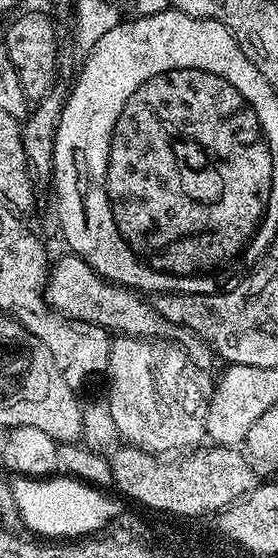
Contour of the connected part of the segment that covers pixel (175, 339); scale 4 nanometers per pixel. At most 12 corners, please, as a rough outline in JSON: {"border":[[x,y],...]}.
{"border":[[64,253],[46,276],[51,310],[109,333],[167,341],[197,368],[210,348]]}

